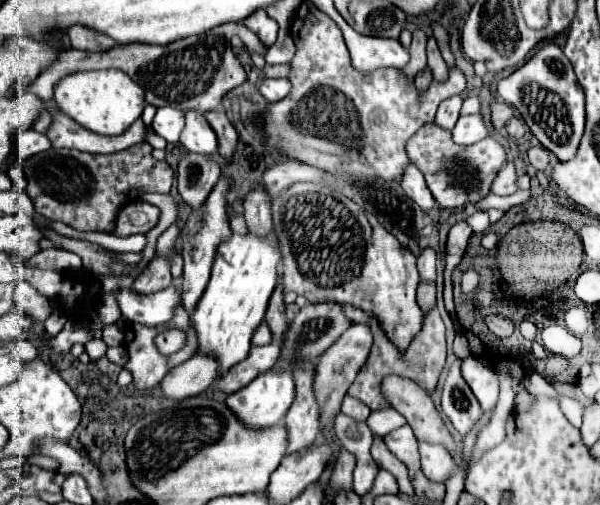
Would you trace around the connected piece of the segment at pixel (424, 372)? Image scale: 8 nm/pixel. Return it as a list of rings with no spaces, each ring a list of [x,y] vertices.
[[[340,305],[342,307],[342,313],[352,321],[352,323],[362,323],[362,325],[368,325],[370,331],[372,331],[372,337],[374,337],[374,343],[372,343],[372,349],[370,349],[370,355],[366,359],[366,365],[364,369],[358,373],[356,381],[350,385],[348,389],[348,395],[350,397],[356,397],[360,401],[364,401],[370,409],[384,409],[384,407],[390,407],[388,401],[384,401],[386,397],[382,395],[382,379],[388,377],[388,375],[398,375],[398,377],[406,377],[406,379],[412,379],[414,383],[422,385],[430,395],[434,393],[436,385],[438,385],[438,379],[440,379],[440,373],[444,369],[444,363],[446,363],[446,339],[444,339],[444,323],[440,319],[440,313],[438,309],[428,309],[424,313],[424,321],[422,321],[422,329],[414,335],[412,343],[408,345],[408,349],[398,349],[392,341],[388,341],[386,333],[382,331],[378,319],[364,311],[364,309],[356,309],[354,305]]]

